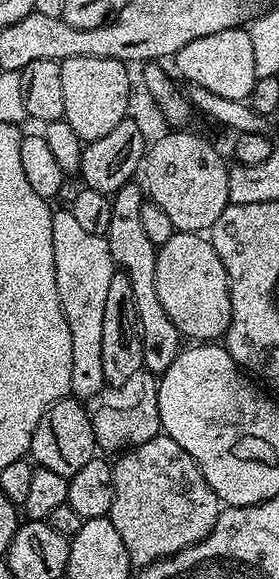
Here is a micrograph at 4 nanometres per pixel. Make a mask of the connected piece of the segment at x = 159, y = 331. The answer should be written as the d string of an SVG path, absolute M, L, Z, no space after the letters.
M135 182L127 183L121 191L111 196L112 220L106 238L113 263L126 273L126 277L130 277L131 288L134 289L134 302L137 303L140 314L143 370L153 371L153 376L159 377L166 369L170 369L170 365L174 364L181 353L182 336L174 321L170 321L166 309L162 309L162 301L158 301L158 285L154 281L158 247L150 241L150 237L146 237L146 232L142 229L140 214L142 205L146 202L146 195L139 186L138 188L136 186Z

